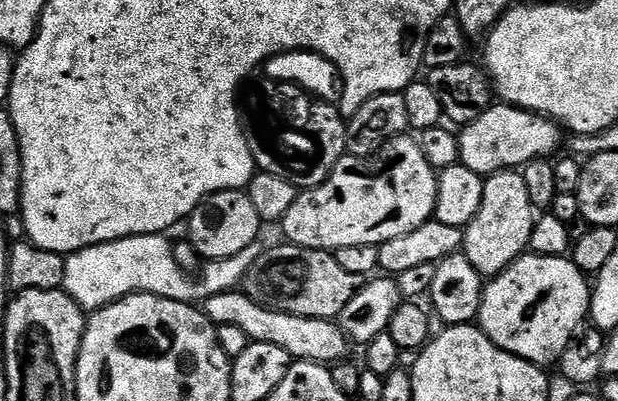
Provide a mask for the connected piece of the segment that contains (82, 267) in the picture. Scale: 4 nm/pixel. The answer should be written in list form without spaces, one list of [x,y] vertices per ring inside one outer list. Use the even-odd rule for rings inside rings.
[[[132,234],[128,238],[96,244],[78,250],[75,254],[67,254],[62,289],[86,312],[103,310],[108,304],[119,302],[129,294],[155,294],[168,300],[201,304],[220,292],[239,289],[248,268],[260,260],[264,249],[263,243],[256,241],[248,244],[248,248],[236,256],[211,258],[195,276],[176,264],[174,248],[171,239],[168,239],[166,234]]]

